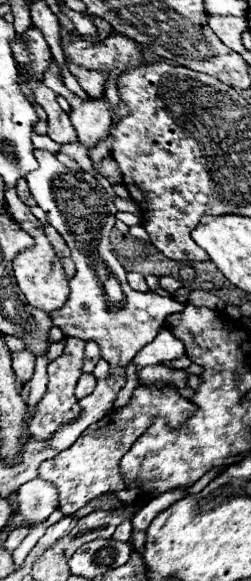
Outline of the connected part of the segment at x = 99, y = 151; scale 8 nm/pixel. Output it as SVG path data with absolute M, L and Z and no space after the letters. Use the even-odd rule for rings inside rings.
M113 136L101 140L98 145L90 149L89 156L93 163L99 163L103 158L110 155L112 149Z

